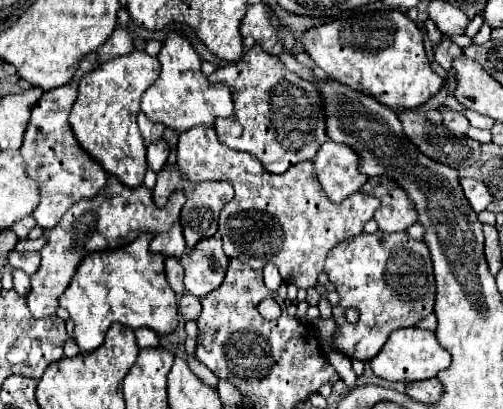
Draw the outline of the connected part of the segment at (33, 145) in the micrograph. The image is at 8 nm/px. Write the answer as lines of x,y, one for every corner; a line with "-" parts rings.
70,84
44,92
42,98
32,106
32,116
30,116
28,128
24,132
24,142
22,142
20,154
22,154
24,162
26,162
26,174
28,174
28,178
32,178
38,184
38,190
40,190
40,204
36,206
36,210
32,212
32,216
34,216
36,224
42,226
42,228
56,226
58,220
64,216
64,212
72,204
76,204
78,200
96,196
96,192
106,184
106,172
100,168
98,162
94,162
92,158
88,158
88,154
78,146
78,142
76,142
76,138
74,138
74,134
70,130
68,114
70,114
70,108
72,108
74,102
76,102
76,88
70,86

